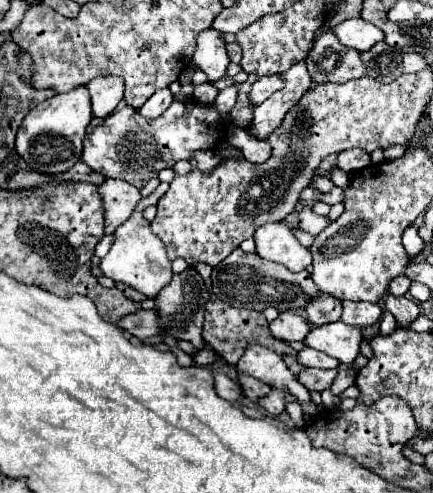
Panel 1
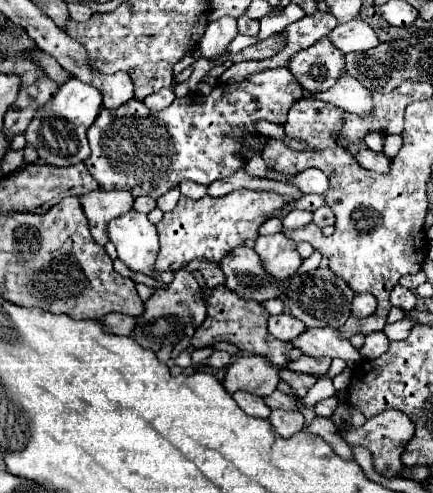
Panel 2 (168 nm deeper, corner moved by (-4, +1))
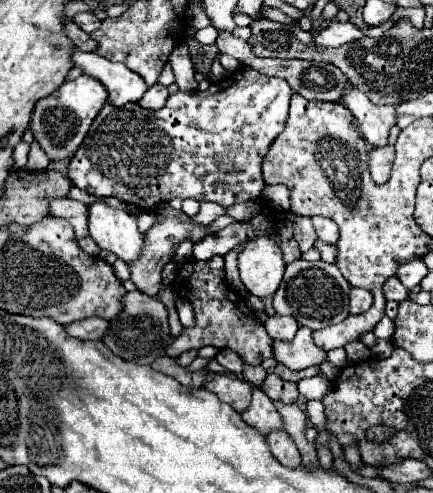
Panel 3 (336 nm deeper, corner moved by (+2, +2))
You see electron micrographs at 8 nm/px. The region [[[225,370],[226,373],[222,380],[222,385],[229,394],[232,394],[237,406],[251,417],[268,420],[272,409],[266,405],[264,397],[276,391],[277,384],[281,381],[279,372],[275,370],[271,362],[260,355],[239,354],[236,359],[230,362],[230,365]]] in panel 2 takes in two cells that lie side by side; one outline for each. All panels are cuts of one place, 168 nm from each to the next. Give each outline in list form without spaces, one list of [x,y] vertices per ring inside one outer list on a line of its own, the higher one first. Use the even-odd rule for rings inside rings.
[[[239,354],[225,370],[222,385],[229,394],[245,392],[264,398],[276,391],[281,381],[271,362],[260,355]]]
[[[245,392],[232,393],[232,397],[237,406],[251,417],[268,420],[269,416],[271,416],[272,409],[266,405],[262,397]]]

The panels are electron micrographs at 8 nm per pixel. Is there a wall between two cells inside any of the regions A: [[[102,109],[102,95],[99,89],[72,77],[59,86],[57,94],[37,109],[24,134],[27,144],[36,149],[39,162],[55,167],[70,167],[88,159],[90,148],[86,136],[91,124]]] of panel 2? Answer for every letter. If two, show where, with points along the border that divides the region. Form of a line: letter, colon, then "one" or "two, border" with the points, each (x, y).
A: one

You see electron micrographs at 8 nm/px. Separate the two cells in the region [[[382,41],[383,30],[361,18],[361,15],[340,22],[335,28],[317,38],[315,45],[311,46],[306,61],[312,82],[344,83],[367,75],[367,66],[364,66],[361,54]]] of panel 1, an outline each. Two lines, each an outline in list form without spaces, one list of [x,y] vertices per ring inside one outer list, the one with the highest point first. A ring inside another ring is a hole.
[[[361,15],[340,22],[332,31],[343,46],[359,50],[361,53],[384,41],[383,30],[361,18]]]
[[[330,30],[317,38],[306,57],[313,83],[344,83],[367,75],[361,52],[347,48]]]

